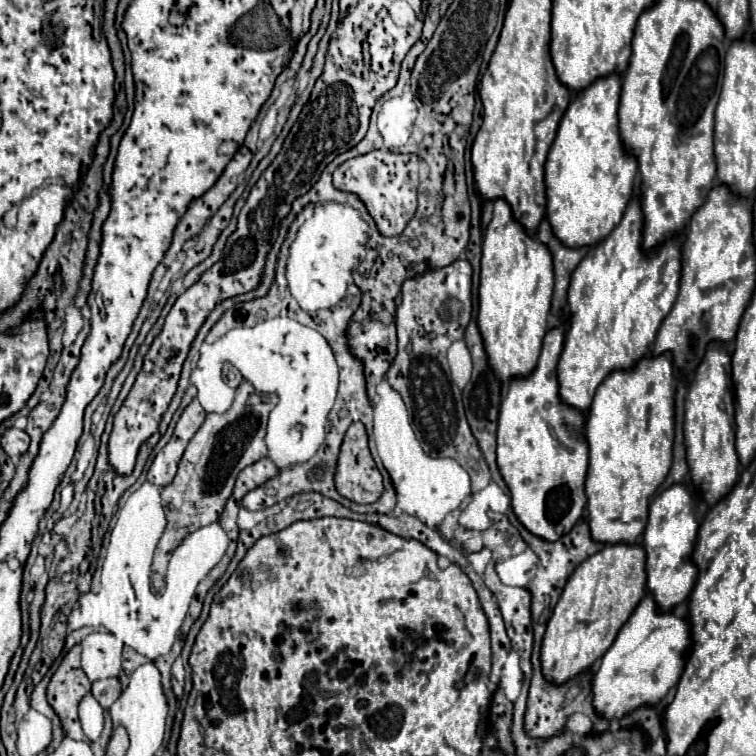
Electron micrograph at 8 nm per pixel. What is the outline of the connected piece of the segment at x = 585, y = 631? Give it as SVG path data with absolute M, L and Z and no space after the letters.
M607 545L593 557L587 557L569 577L561 601L547 623L541 643L543 677L549 683L563 685L593 667L611 647L645 593L645 551L641 545Z

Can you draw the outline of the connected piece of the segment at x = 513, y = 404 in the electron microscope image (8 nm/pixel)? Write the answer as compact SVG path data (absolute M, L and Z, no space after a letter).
M563 325L551 329L545 335L535 371L527 379L513 379L509 383L497 431L497 467L509 487L513 513L529 533L537 533L545 541L557 541L557 537L569 533L583 517L587 505L587 443L581 437L585 415L561 403L555 375L563 349L563 333Z

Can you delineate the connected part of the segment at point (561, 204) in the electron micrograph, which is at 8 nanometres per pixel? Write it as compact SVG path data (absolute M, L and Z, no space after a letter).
M617 75L597 79L567 107L545 163L547 217L565 245L597 245L621 221L637 177L637 161L629 157L619 139L617 107L621 85Z

